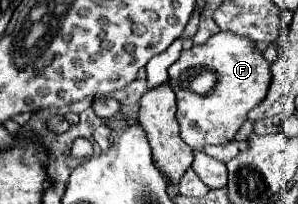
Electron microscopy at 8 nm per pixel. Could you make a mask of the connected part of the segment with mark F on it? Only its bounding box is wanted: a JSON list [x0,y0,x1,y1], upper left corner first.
[169,31,271,151]

